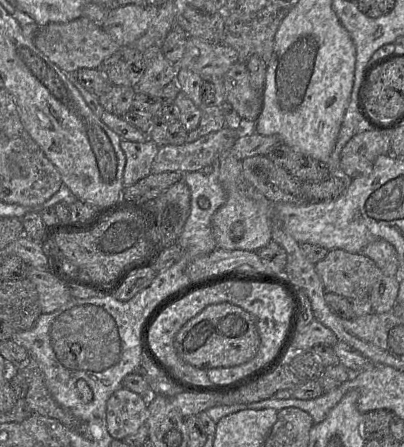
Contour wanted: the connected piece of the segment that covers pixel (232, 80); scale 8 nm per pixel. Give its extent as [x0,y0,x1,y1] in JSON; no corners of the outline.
[223,61,263,124]

